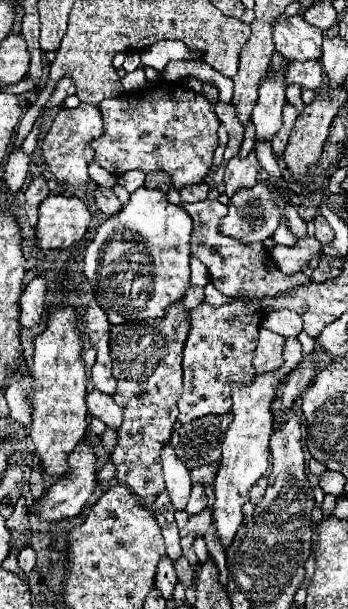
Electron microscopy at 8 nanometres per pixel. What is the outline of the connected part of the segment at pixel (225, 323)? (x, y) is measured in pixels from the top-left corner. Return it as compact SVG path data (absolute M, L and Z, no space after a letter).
M204 199L198 203L186 203L182 205L188 215L194 221L194 231L192 231L192 255L198 257L210 273L210 281L214 283L214 287L226 295L230 299L230 303L224 303L222 307L212 307L210 303L200 303L196 309L190 311L190 333L188 339L184 343L184 387L182 387L182 395L178 399L178 421L180 423L190 423L198 417L204 415L222 415L222 413L230 413L232 411L232 397L230 397L230 385L234 381L238 383L252 383L254 381L254 367L252 367L252 357L250 353L254 351L254 345L258 341L258 331L264 319L264 309L260 305L252 305L258 299L264 297L272 297L272 295L286 295L290 291L294 291L300 285L308 285L312 279L306 273L294 273L294 275L284 275L276 263L272 261L270 253L266 251L266 247L262 243L254 243L254 245L246 245L242 241L236 241L234 237L222 235L220 233L220 221L222 217L226 217L228 207L222 205L220 201L212 201L212 199Z

